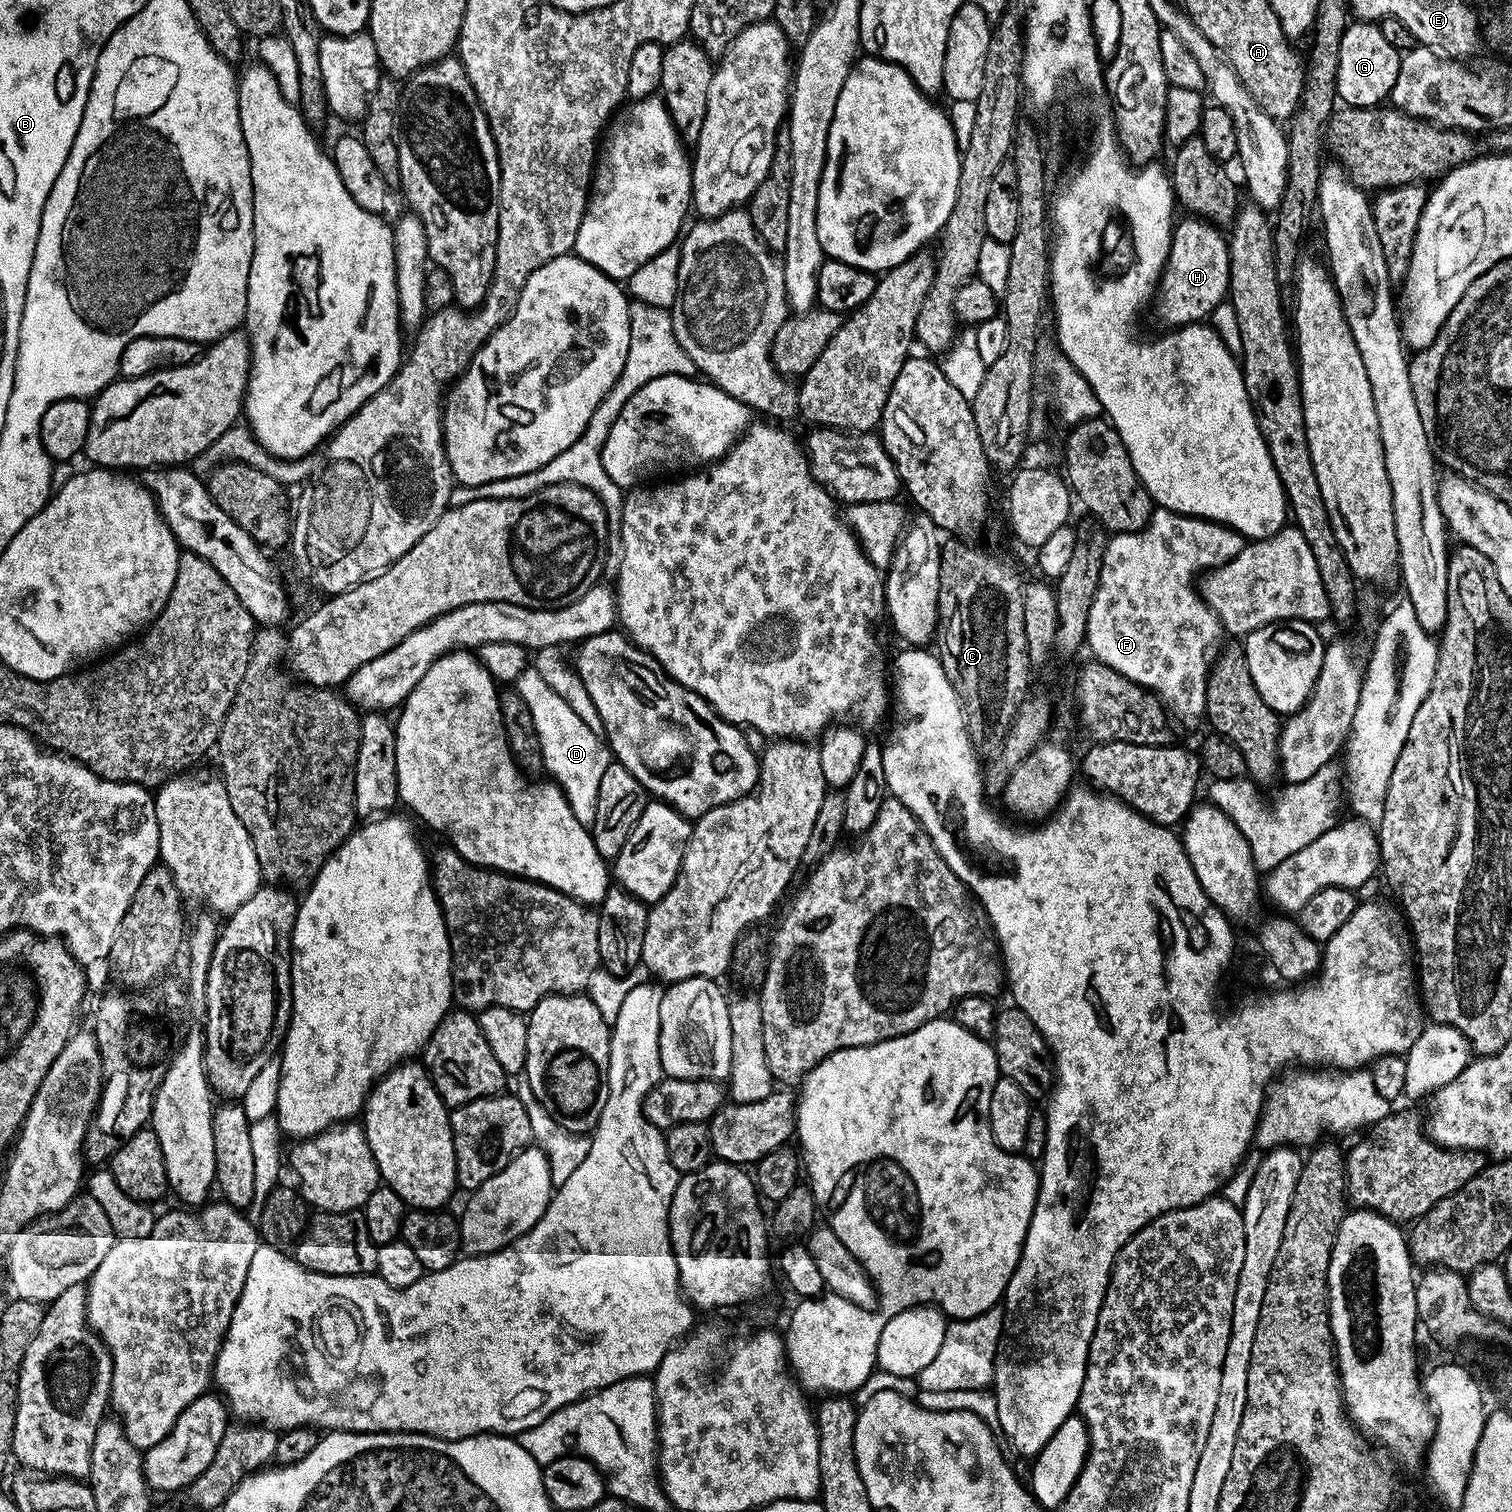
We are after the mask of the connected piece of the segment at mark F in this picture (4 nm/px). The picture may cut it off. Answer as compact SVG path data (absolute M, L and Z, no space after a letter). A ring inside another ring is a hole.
M1157 507L1146 527L1127 540L1140 572L1102 572L1090 606L1086 648L1097 661L1155 694L1186 727L1196 728L1205 715L1210 657L1222 632L1216 626L1160 628L1160 600L1194 598L1197 577L1233 560L1243 550L1245 537L1226 524Z

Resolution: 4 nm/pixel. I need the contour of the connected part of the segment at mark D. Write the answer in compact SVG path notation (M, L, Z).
M529 666L518 677L514 687L526 706L530 706L530 714L534 714L534 726L538 730L540 749L544 755L544 768L549 772L547 775L564 791L564 797L570 802L570 810L574 810L574 818L578 818L578 822L585 826L592 825L598 802L598 782L602 782L606 766L614 760L607 743L574 714L574 710L546 684L534 667Z

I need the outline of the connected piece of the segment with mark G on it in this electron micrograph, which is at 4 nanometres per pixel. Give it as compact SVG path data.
M1352 22L1342 34L1342 50L1338 50L1338 74L1336 75L1336 95L1341 105L1349 108L1375 108L1383 105L1391 97L1394 82L1398 82L1400 57L1402 53L1382 35L1379 23Z

